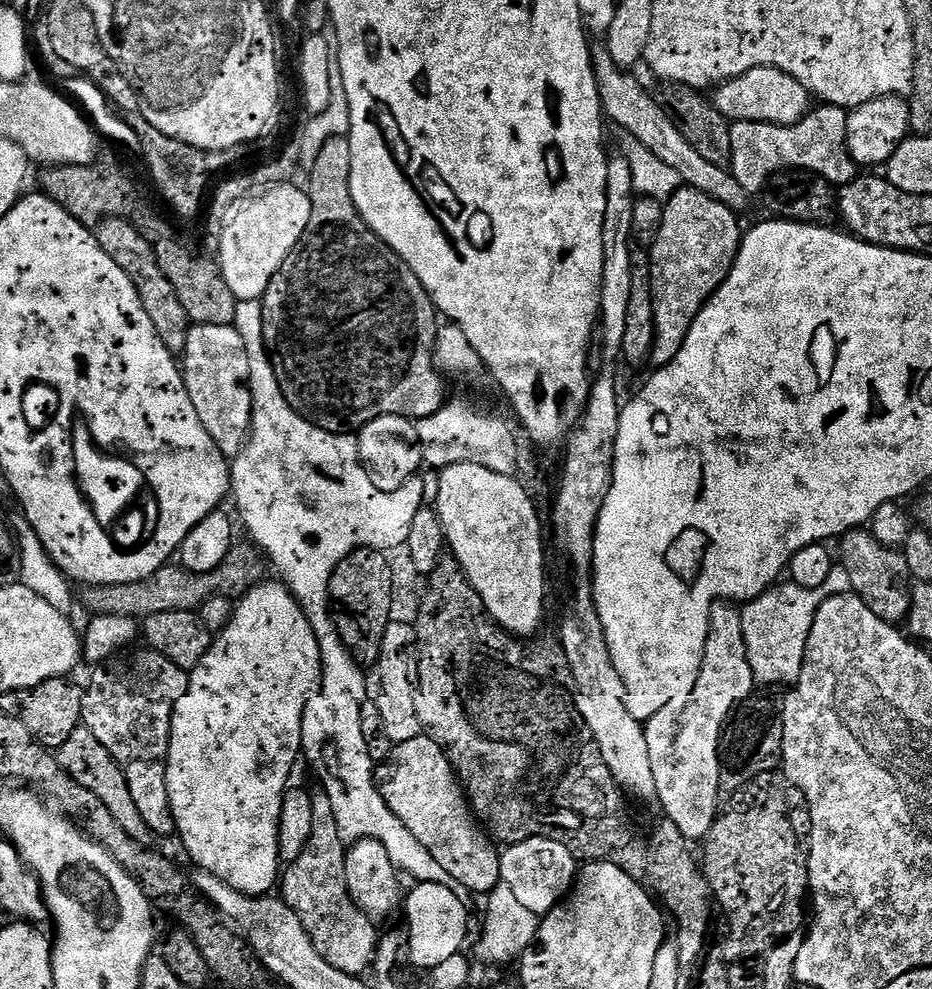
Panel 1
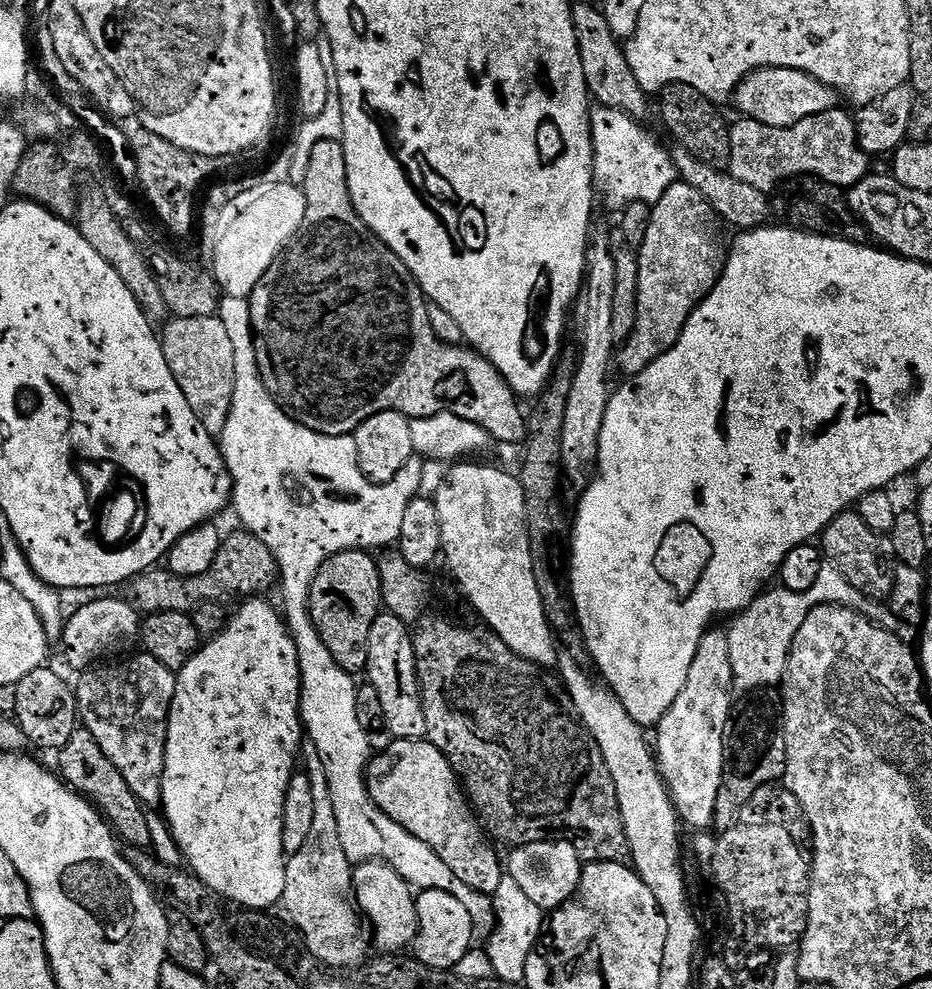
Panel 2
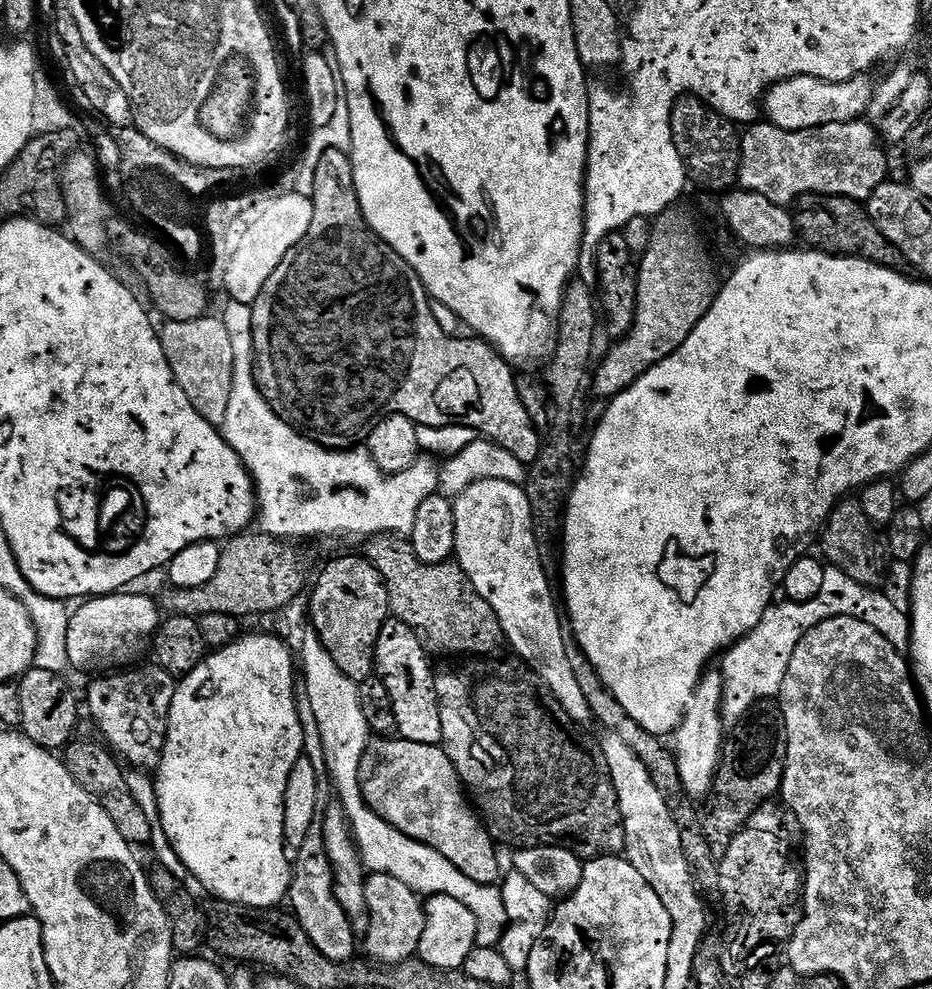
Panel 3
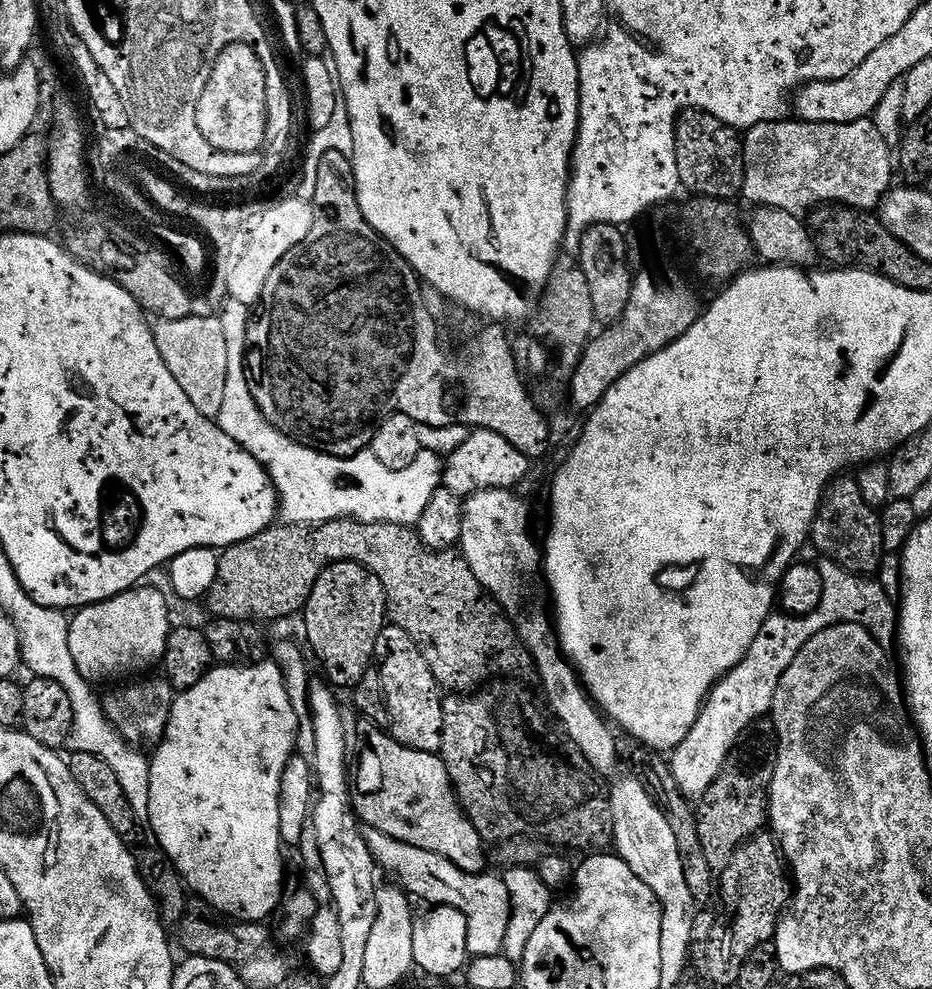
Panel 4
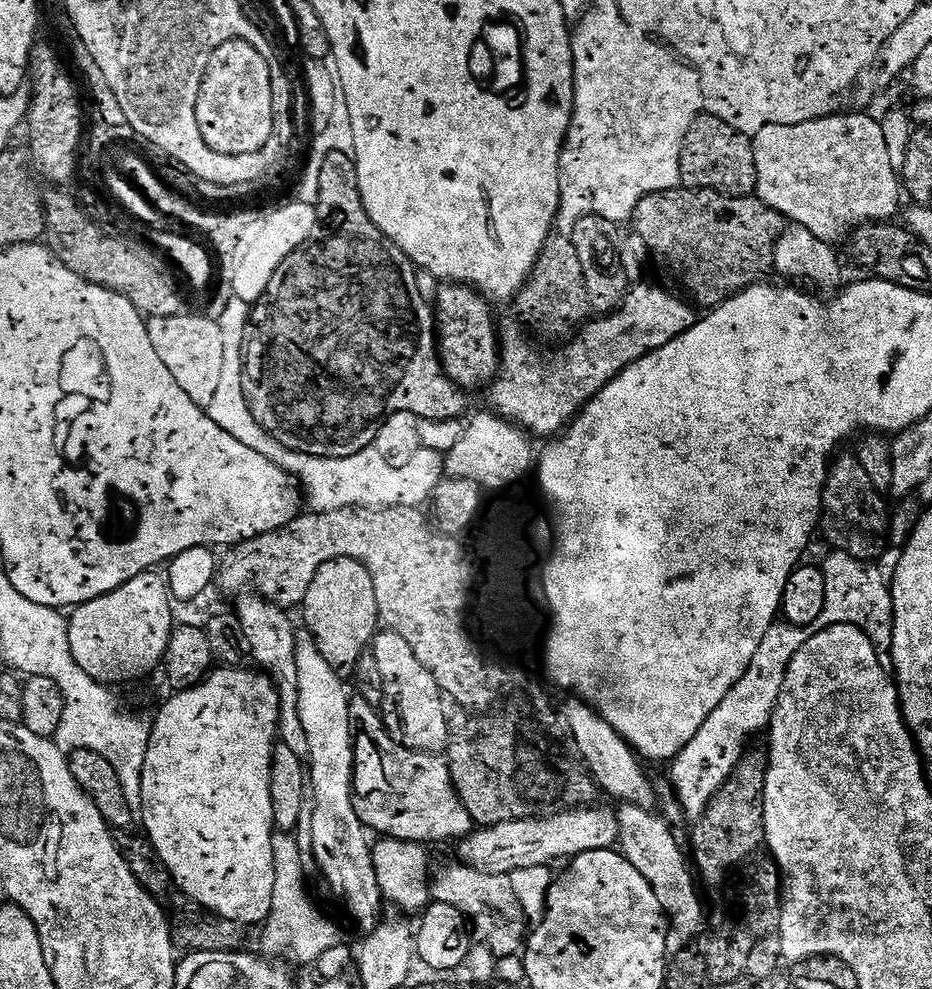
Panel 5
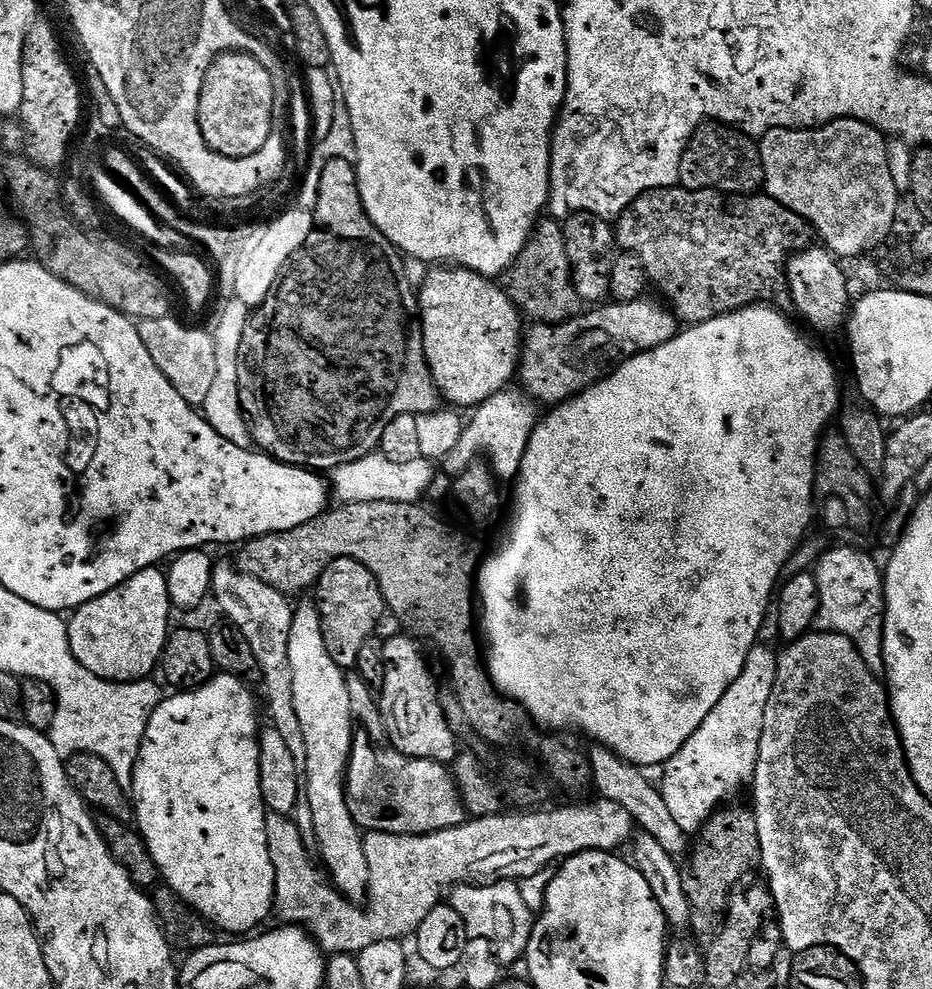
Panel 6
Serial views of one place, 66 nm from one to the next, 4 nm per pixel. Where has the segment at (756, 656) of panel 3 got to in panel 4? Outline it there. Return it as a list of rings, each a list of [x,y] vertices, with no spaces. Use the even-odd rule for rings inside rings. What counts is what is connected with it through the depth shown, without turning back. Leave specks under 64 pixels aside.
[[[828,562],[825,565],[822,568],[822,595],[816,609],[804,616],[769,616],[742,660],[713,684],[690,734],[686,734],[684,741],[672,749],[672,773],[682,794],[689,800],[699,801],[706,790],[710,790],[714,778],[718,778],[724,769],[732,747],[741,740],[754,721],[771,713],[772,699],[782,674],[786,674],[790,662],[794,662],[802,646],[806,646],[810,633],[821,632],[823,628],[835,624],[857,624],[865,628],[886,650],[897,647],[898,608],[894,600],[887,596],[878,579],[847,572],[839,564]]]

